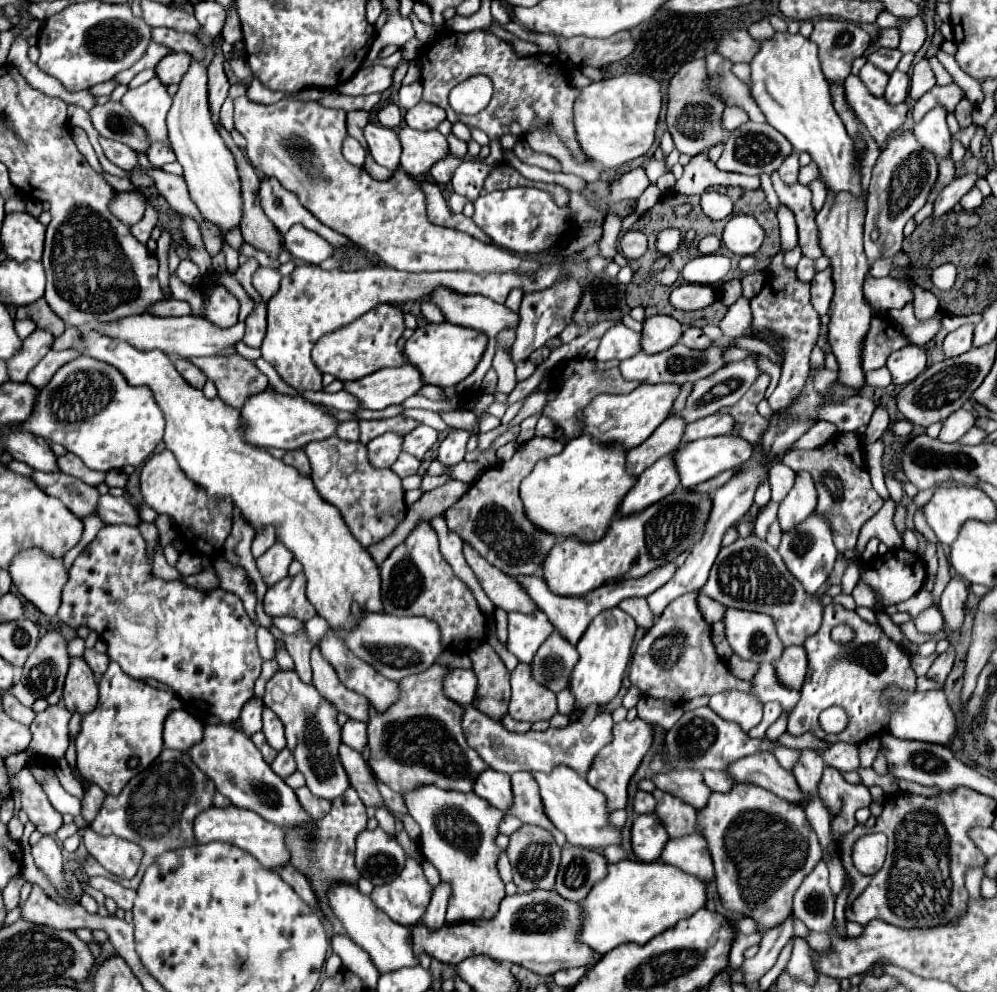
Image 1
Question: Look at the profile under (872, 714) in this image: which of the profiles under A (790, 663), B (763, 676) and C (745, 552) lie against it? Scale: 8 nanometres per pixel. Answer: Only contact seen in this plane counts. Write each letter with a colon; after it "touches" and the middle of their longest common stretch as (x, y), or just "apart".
A: touches (807, 667)
B: touches (795, 704)
C: touches (818, 627)

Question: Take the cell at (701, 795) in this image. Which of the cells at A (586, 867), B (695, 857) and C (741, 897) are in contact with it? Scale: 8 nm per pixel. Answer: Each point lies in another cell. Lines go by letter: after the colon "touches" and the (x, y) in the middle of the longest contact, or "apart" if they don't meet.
A: apart
B: apart
C: touches (707, 802)

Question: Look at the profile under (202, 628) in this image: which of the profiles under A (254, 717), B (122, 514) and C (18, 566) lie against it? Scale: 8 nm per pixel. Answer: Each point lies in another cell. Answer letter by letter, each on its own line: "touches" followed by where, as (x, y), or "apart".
A: touches (244, 705)
B: touches (122, 524)
C: touches (61, 593)

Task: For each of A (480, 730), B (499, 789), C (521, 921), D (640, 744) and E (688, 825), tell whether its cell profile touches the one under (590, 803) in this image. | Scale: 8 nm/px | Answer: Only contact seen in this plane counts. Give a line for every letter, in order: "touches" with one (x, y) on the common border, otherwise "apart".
A: touches (560, 765)
B: apart
C: apart
D: touches (599, 790)
E: apart

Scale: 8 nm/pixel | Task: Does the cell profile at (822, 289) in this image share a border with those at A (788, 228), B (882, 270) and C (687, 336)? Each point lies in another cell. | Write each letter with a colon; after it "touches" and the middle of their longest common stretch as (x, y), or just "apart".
A: apart
B: apart
C: apart

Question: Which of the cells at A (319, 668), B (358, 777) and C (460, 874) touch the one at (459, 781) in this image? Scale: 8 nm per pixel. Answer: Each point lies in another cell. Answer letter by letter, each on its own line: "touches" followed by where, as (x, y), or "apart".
A: touches (367, 713)
B: touches (371, 770)
C: touches (439, 787)

